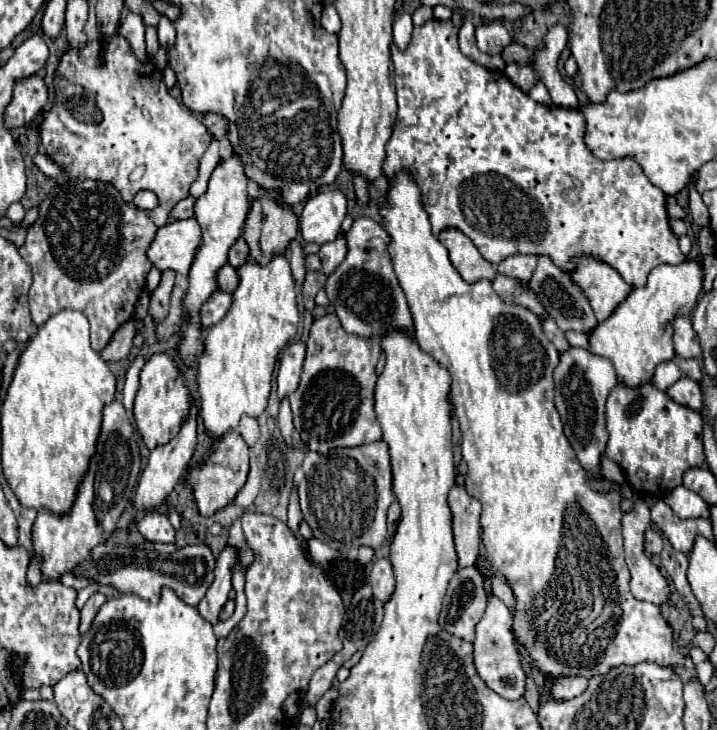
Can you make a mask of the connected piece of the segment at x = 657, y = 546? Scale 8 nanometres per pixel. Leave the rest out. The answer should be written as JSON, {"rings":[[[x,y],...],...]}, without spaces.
{"rings":[[[647,529],[645,531],[645,553],[647,555],[657,555],[657,553],[661,553],[661,547],[663,547],[661,533],[655,531],[655,529]]]}

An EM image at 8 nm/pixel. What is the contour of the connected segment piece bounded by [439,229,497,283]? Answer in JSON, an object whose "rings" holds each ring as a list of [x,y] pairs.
{"rings":[[[445,229],[439,233],[439,241],[447,247],[449,259],[463,277],[463,281],[477,283],[481,279],[489,279],[489,281],[495,279],[497,271],[489,261],[481,257],[481,253],[467,235],[463,235],[457,229]]]}

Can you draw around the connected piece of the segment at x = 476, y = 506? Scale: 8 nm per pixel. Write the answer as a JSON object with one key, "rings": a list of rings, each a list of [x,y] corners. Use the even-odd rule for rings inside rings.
{"rings":[[[455,485],[449,491],[447,499],[453,515],[453,539],[455,539],[455,551],[459,557],[459,569],[473,567],[479,555],[479,513],[481,503],[467,495],[465,487]]]}

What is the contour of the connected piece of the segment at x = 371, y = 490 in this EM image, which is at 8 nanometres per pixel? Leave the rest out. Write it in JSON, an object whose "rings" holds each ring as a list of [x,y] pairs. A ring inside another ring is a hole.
{"rings":[[[385,441],[337,449],[327,459],[309,451],[299,471],[299,501],[313,535],[329,547],[349,553],[361,545],[379,549],[387,537],[387,509],[395,501],[389,447]],[[363,471],[373,479],[373,487],[363,487]]]}

